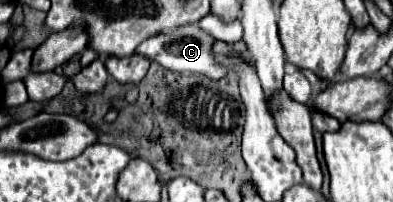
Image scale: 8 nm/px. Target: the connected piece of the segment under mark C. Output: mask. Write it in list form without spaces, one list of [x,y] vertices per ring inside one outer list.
[[[193,23],[193,25],[181,25],[169,33],[157,33],[153,37],[149,37],[145,43],[141,43],[137,47],[137,53],[159,61],[165,69],[169,69],[173,73],[203,75],[211,81],[219,81],[229,73],[229,69],[227,69],[227,65],[221,65],[217,61],[217,57],[213,53],[213,43],[215,43],[215,39],[209,33],[205,33],[203,29],[199,29],[197,23]]]

